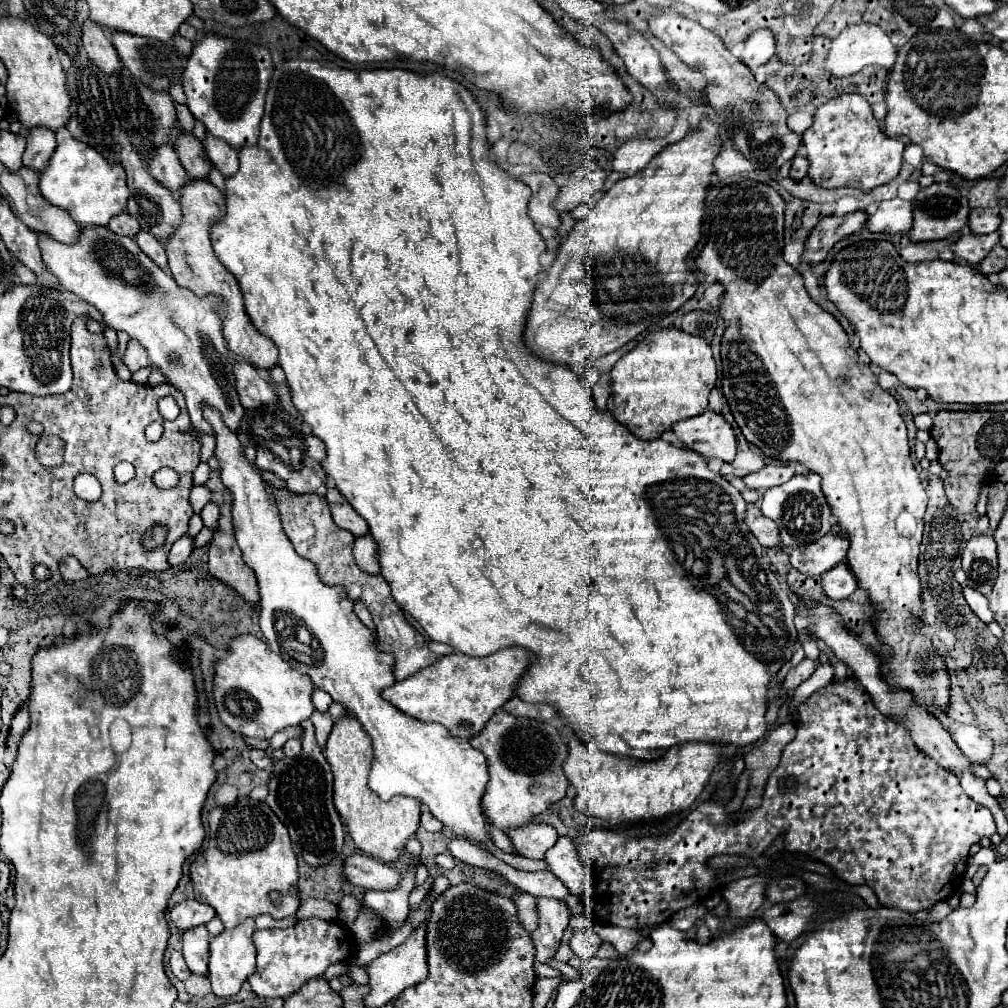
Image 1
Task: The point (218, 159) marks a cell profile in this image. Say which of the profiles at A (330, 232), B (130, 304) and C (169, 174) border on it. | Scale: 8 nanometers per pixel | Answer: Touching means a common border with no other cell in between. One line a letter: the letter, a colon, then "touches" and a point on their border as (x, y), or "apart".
A: touches (238, 166)
B: apart
C: apart

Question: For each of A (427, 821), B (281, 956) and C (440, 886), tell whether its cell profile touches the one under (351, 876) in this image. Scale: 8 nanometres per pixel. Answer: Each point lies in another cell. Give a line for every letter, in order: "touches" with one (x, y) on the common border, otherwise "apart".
A: apart
B: apart
C: apart

